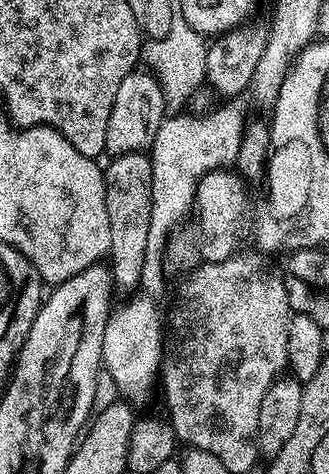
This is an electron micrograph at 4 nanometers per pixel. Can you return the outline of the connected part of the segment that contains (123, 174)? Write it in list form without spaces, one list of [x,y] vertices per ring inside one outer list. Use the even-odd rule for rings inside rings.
[[[146,152],[121,153],[110,158],[111,162],[103,169],[105,183],[105,211],[109,211],[109,235],[111,236],[111,252],[109,268],[116,286],[127,291],[140,288],[142,263],[145,260],[145,249],[149,238],[150,216],[153,208],[153,167],[150,156]]]

